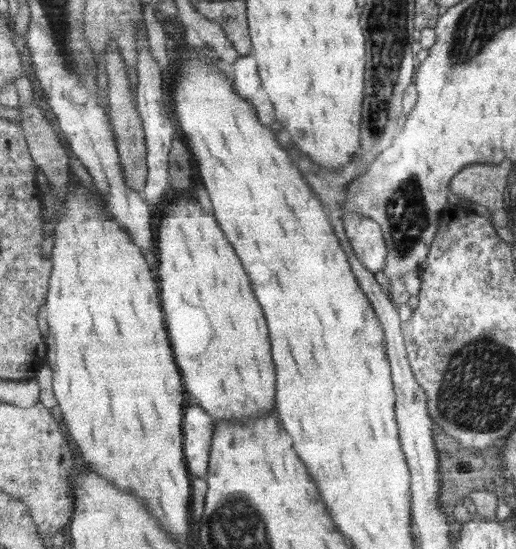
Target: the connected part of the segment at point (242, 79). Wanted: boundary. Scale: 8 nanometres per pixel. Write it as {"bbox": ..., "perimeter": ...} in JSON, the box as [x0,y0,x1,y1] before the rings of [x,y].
{"bbox":[230,56,275,126],"perimeter":[[[256,56],[239,57],[230,67],[230,76],[238,95],[245,97],[256,108],[261,122],[271,126],[275,124],[275,108],[267,96],[268,92],[261,84]]]}

